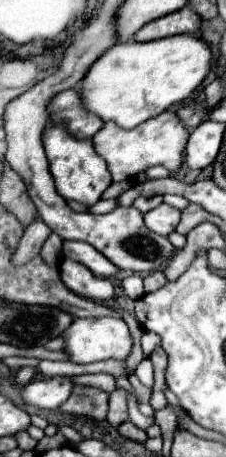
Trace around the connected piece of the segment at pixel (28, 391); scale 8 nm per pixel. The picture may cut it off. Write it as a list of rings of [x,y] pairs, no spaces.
[[[52,377],[48,381],[32,381],[22,389],[22,401],[38,409],[58,409],[72,391],[68,377]]]

